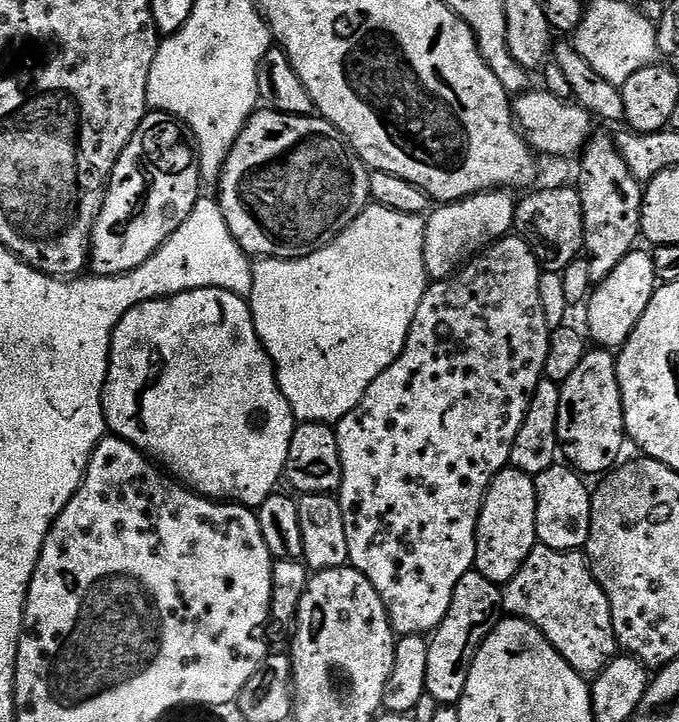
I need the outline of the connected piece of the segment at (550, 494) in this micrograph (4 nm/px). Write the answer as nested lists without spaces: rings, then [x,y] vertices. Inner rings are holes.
[[[557,462],[550,466],[536,481],[536,538],[547,548],[574,552],[583,549],[590,534],[590,510],[592,494],[584,485],[581,473]],[[564,467],[564,468],[563,468]]]

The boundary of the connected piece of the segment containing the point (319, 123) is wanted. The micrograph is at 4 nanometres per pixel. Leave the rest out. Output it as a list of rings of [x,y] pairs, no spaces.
[[[264,106],[253,112],[252,117],[244,124],[243,130],[240,131],[238,138],[228,152],[228,157],[222,166],[218,181],[218,189],[220,188],[218,203],[222,210],[222,218],[226,220],[226,226],[230,228],[230,234],[236,239],[238,246],[249,258],[297,260],[303,256],[314,254],[319,248],[325,248],[334,237],[339,236],[342,230],[346,230],[346,226],[350,226],[350,222],[354,222],[354,218],[358,218],[358,214],[362,214],[364,208],[368,207],[370,203],[368,194],[369,175],[369,169],[364,161],[348,147],[347,140],[340,135],[339,130],[329,120],[323,119],[316,114],[311,116],[291,116],[285,112],[273,112],[271,108]]]

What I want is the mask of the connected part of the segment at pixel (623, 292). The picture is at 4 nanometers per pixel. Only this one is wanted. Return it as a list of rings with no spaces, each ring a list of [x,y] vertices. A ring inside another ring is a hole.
[[[635,248],[628,252],[626,258],[618,262],[614,270],[593,287],[586,300],[586,307],[588,306],[586,310],[588,330],[586,329],[586,332],[591,343],[596,343],[593,345],[604,350],[623,348],[634,326],[638,326],[638,320],[645,313],[657,287],[656,267],[651,253],[642,251],[642,248]]]

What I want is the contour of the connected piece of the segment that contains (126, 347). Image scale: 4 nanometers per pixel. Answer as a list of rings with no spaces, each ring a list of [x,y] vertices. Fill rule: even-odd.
[[[199,288],[177,296],[166,296],[139,304],[134,306],[134,310],[130,310],[130,314],[126,314],[126,318],[122,318],[122,322],[118,322],[112,335],[112,349],[108,355],[108,377],[104,383],[104,418],[107,427],[111,431],[113,428],[116,431],[113,433],[119,439],[133,444],[139,452],[167,469],[179,483],[195,492],[197,496],[243,504],[245,508],[253,510],[259,509],[260,504],[266,502],[266,498],[270,498],[277,491],[276,483],[284,476],[286,454],[290,454],[290,438],[298,423],[290,410],[290,402],[286,402],[278,386],[272,359],[268,357],[264,344],[258,338],[249,301],[243,296],[217,288]]]

